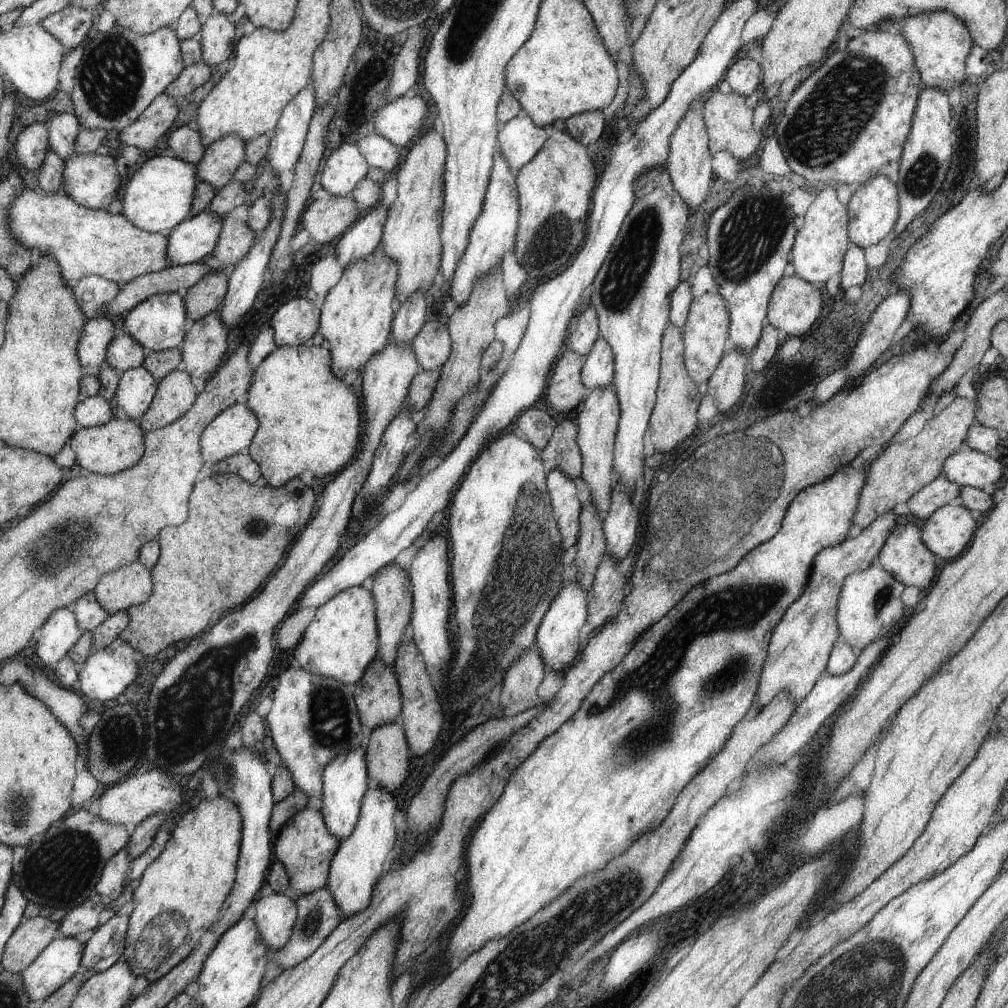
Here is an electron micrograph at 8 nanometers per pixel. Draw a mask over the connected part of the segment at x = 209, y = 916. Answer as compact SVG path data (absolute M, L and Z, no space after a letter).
M224 796L203 799L196 808L184 814L170 834L162 854L146 868L139 879L139 886L133 893L132 913L129 916L117 913L92 932L83 951L83 969L104 972L124 955L135 975L145 976L149 984L159 981L180 965L180 962L186 961L203 940L204 934L219 920L219 914L235 888L236 862L239 862L242 837L243 816L236 804Z

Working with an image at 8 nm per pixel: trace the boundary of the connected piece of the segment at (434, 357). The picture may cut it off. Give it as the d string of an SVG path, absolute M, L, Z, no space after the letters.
M440 317L428 320L412 340L412 348L422 370L441 370L452 353L446 319Z

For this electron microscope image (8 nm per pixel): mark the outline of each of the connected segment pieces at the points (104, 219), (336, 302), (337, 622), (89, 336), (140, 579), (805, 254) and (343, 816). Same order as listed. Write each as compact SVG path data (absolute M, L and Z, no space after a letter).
M32 183L22 188L12 204L12 232L16 240L30 248L36 248L40 256L52 256L63 271L63 280L68 282L89 275L113 281L119 287L134 278L168 269L168 237L160 233L142 231L122 214L110 214L106 210L93 210L80 206L62 191L48 193Z
M381 244L367 258L348 264L343 269L338 285L319 304L318 332L331 351L332 369L336 378L346 378L352 372L359 374L360 368L382 352L384 346L391 341L391 329L400 304L398 281L399 264L394 258L388 258L388 254L384 254Z
M361 585L336 594L324 606L317 608L314 620L308 624L294 648L295 665L322 678L334 678L348 686L355 685L378 658L379 628L375 613L375 598Z
M88 318L78 349L83 375L100 375L107 361L107 350L114 341L114 330L111 318Z
M152 540L140 550L137 561L120 566L119 570L112 570L112 573L100 578L94 596L108 615L126 612L151 598L154 593L151 569L158 562L158 556L158 542Z
M833 185L824 187L824 190L817 192L817 196L810 204L808 211L804 218L804 226L796 234L795 249L792 250L792 263L794 264L795 276L803 279L806 282L827 282L830 278L840 275L840 270L843 270L843 259L846 257L844 252L848 248L848 232L850 226L848 225L848 210L844 204L840 204L840 200L836 198L836 190Z
M360 746L358 750L342 754L323 771L323 796L322 809L323 819L326 820L327 828L332 835L340 839L342 844L344 838L350 837L359 824L362 813L363 798L368 794L371 782L370 772L367 771L367 750Z

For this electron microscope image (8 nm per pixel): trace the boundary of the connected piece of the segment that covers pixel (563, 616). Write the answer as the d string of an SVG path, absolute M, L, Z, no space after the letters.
M564 582L555 602L552 602L551 609L540 622L538 637L535 639L535 647L538 648L547 670L555 673L569 668L570 662L580 652L578 634L580 634L580 628L584 624L586 624L586 590L578 582Z

